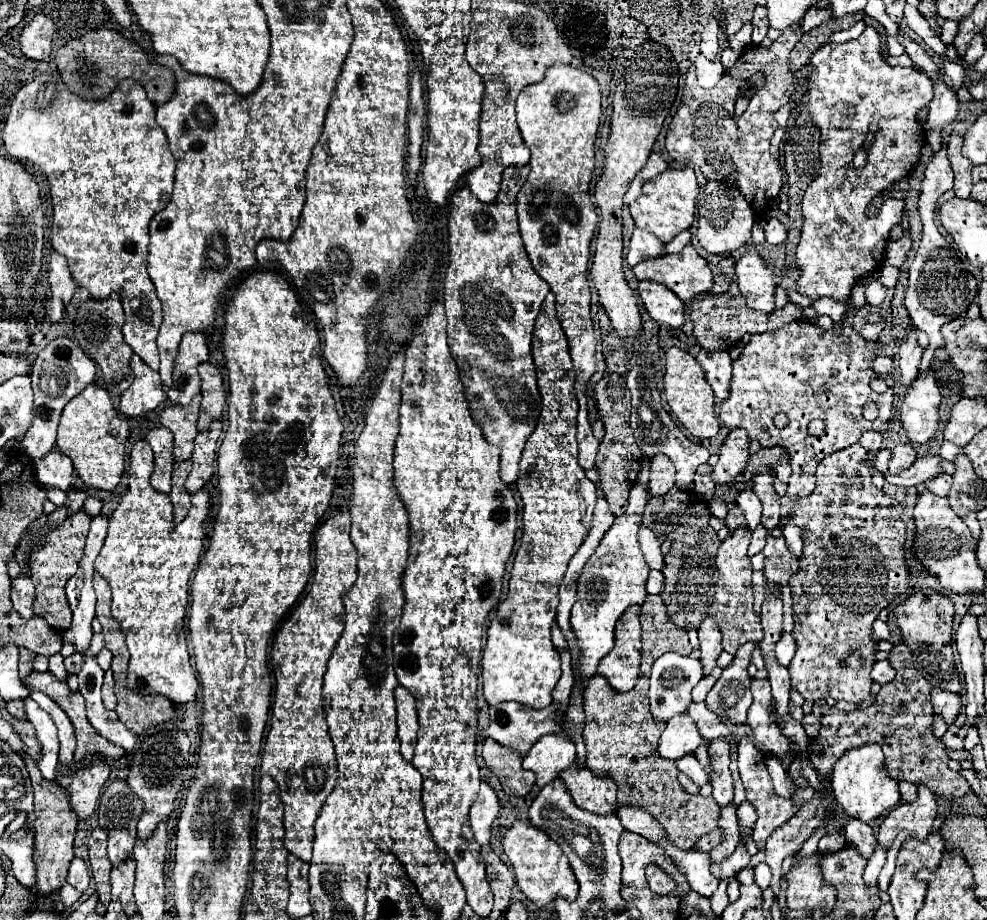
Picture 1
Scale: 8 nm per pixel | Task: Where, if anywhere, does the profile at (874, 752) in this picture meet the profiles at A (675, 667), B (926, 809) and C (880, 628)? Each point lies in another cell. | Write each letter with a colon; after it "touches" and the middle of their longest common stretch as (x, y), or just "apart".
A: apart
B: touches (892, 808)
C: apart

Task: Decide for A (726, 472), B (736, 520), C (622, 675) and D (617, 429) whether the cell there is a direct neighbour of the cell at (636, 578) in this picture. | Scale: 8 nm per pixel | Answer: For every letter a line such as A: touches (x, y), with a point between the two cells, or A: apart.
A: apart
B: apart
C: touches (614, 635)
D: touches (627, 502)

